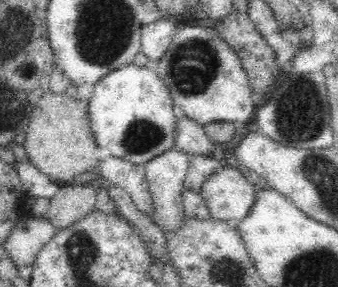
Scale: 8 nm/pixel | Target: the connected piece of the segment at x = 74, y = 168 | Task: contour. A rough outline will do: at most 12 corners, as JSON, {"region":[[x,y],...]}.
{"region":[[49,90],[22,145],[54,183],[99,164],[86,100]]}

